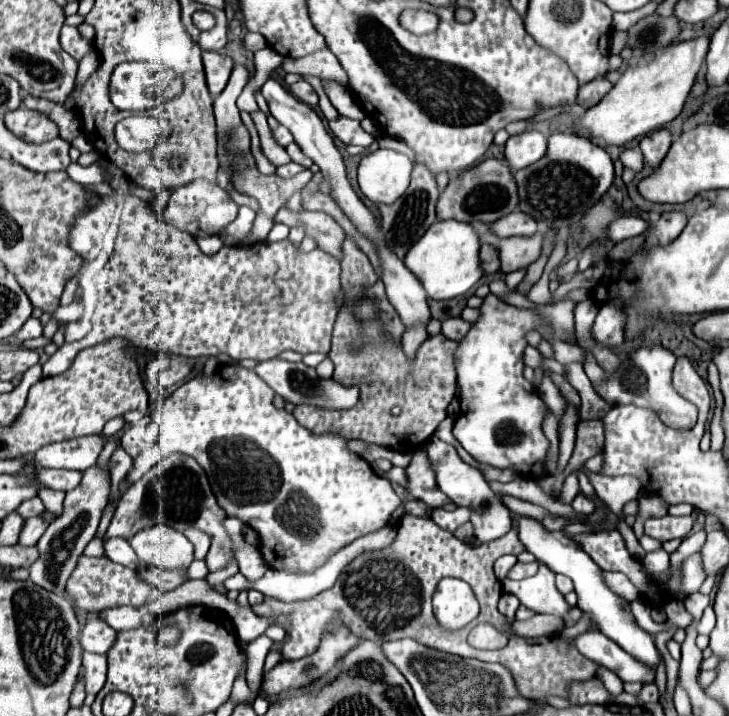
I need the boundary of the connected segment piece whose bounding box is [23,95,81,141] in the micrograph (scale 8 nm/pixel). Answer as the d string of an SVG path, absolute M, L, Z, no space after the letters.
M25 95L23 105L27 109L33 109L33 111L47 115L59 127L59 137L65 141L73 141L81 133L81 125L79 125L77 115L71 111L65 111L63 105L59 105L59 103L49 103L49 99Z

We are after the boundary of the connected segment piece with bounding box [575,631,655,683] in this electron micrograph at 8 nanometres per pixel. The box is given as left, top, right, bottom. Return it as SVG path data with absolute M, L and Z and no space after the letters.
M585 631L583 635L575 637L575 645L585 657L613 671L623 683L627 681L653 683L655 681L653 667L635 659L627 651L623 651L615 641L609 641L601 631Z

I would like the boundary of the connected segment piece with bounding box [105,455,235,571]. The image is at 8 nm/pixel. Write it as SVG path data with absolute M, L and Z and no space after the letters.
M169 455L161 461L161 465L151 467L137 483L129 485L125 495L121 495L121 501L117 505L117 511L113 515L105 539L109 537L129 539L129 535L135 535L139 529L153 527L157 521L171 525L179 531L197 527L211 535L211 546L205 561L209 571L217 571L225 563L235 559L231 539L221 525L223 519L225 513L221 511L221 507L217 507L217 501L213 499L213 491L201 465L197 461L189 461L189 457L175 461L175 455Z

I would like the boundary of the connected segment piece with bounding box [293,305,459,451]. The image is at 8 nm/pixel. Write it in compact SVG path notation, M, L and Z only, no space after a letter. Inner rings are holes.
M347 305L339 311L329 359L335 365L333 379L345 385L361 387L361 403L353 411L321 411L317 407L301 405L295 407L295 419L309 431L323 435L339 431L345 439L363 439L375 445L383 445L397 451L413 451L421 447L437 429L437 425L447 417L447 405L455 397L455 351L457 341L447 339L445 335L427 337L417 349L415 363L407 363L399 343L383 341L387 335L381 329L381 323L359 323ZM393 403L403 407L399 417L393 417L389 411Z

